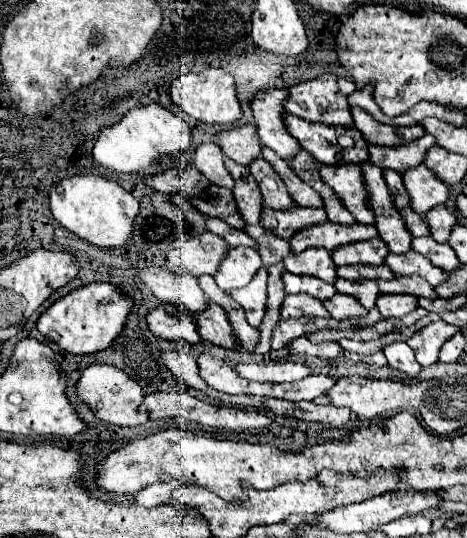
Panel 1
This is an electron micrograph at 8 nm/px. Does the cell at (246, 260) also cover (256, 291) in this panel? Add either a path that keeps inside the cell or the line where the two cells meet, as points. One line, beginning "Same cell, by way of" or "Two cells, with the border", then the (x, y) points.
Two cells, with the border (227, 292), (231, 290), (241, 289), (242, 287), (246, 287), (248, 283), (252, 282), (254, 275), (256, 275), (256, 273), (263, 266)

